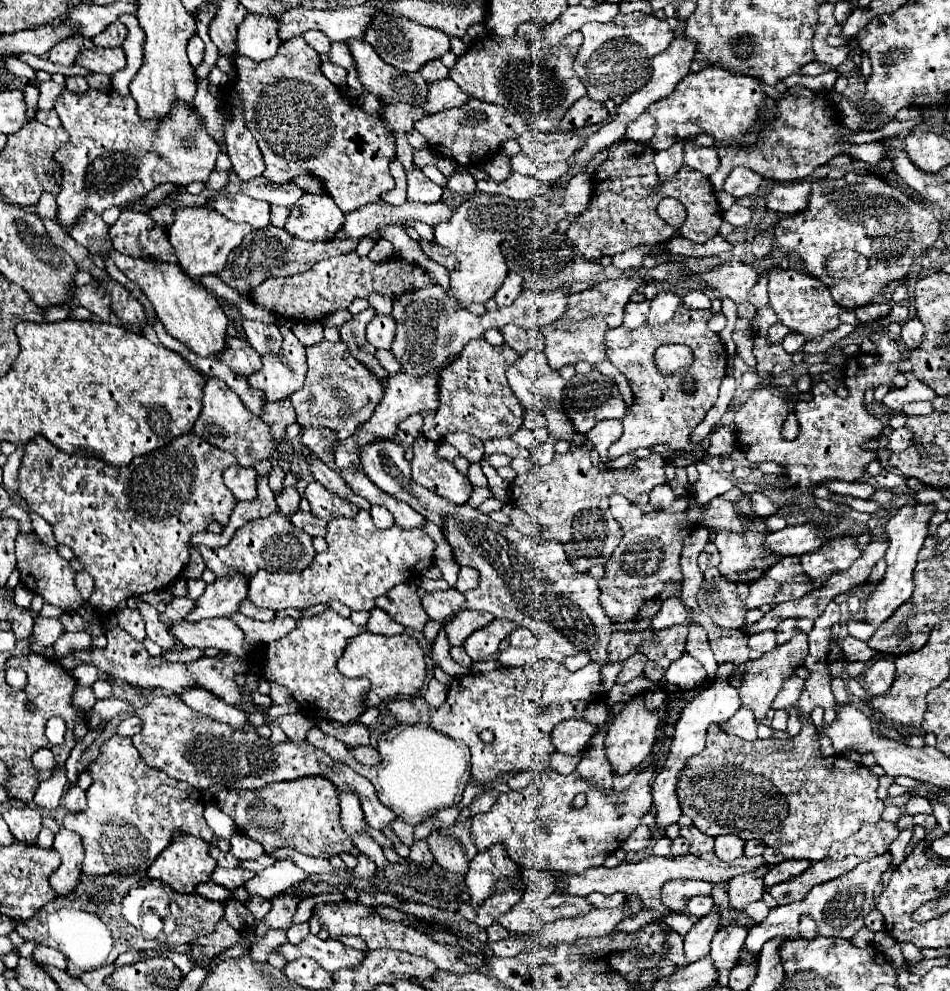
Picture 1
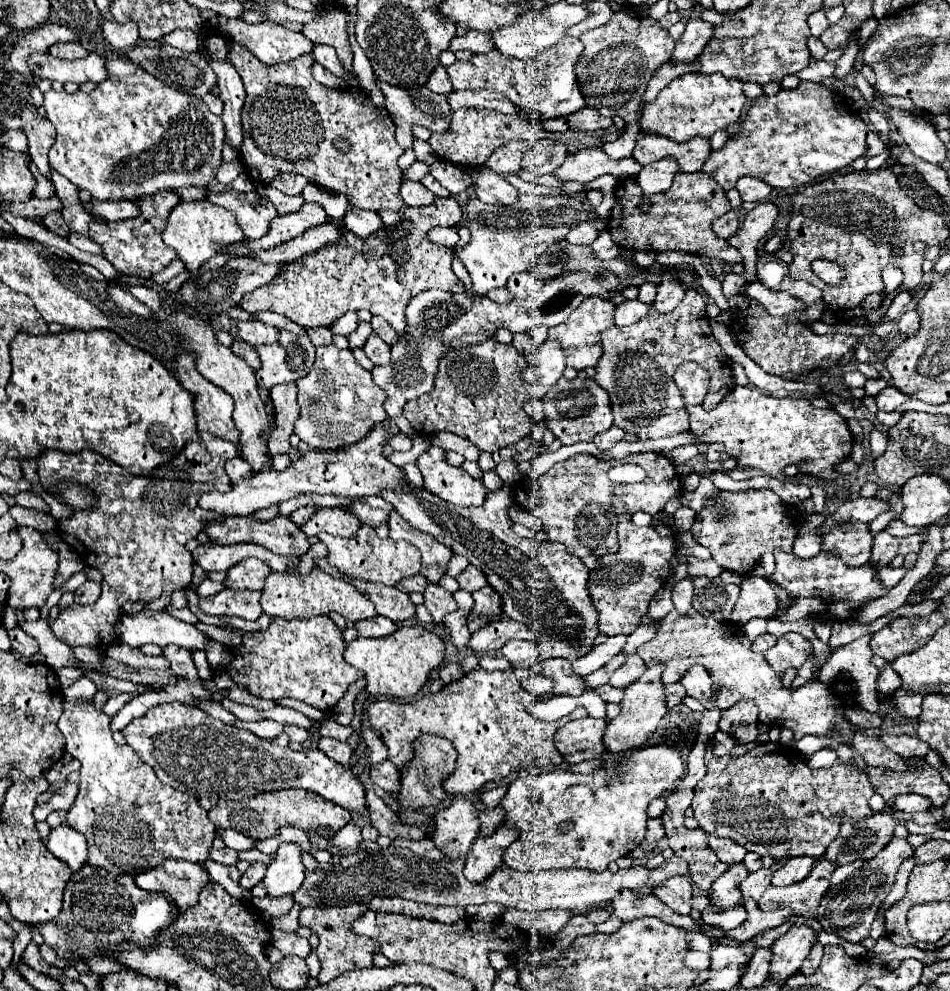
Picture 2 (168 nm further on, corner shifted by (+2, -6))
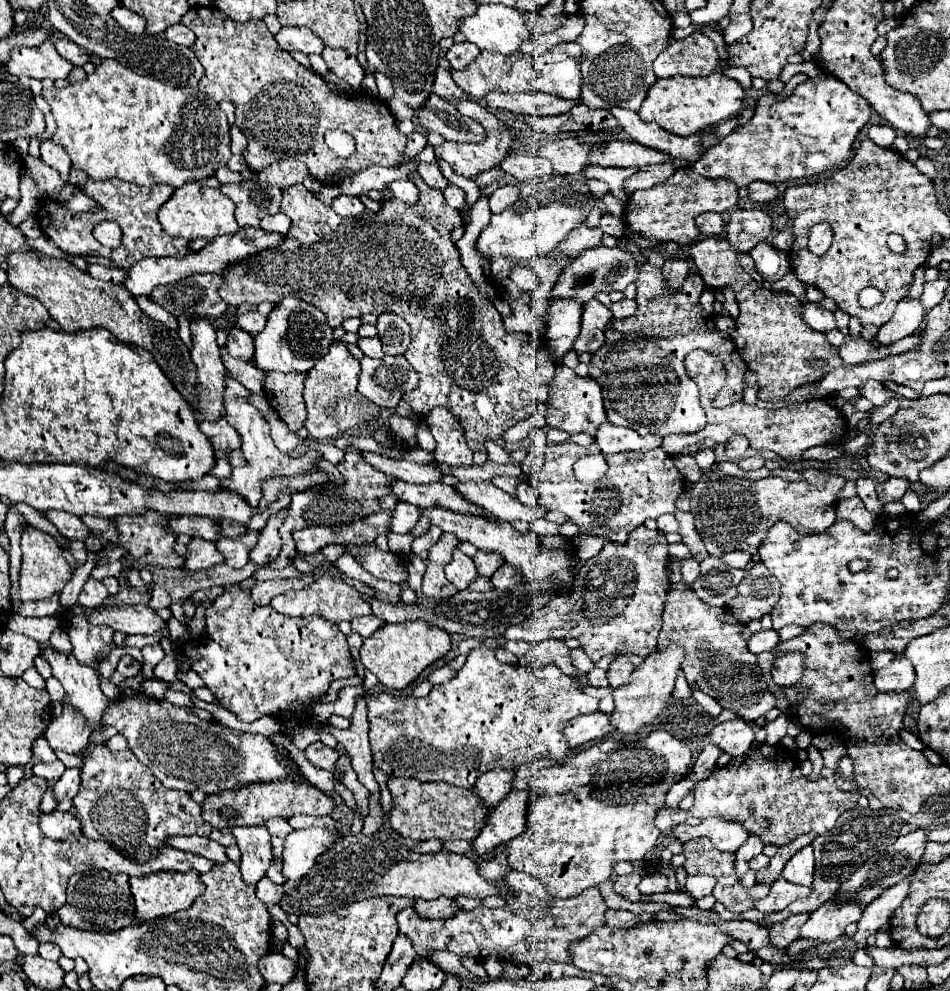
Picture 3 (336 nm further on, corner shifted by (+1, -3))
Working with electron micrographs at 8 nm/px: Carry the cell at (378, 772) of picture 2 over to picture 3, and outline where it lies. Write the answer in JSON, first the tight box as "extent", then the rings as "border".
{"extent":[386,778,488,840],"border":[[[388,778],[386,782],[392,794],[392,808],[390,808],[390,824],[396,832],[410,840],[474,840],[484,826],[484,818],[488,810],[476,798],[472,790],[456,788],[446,782],[420,782],[416,778]]]}

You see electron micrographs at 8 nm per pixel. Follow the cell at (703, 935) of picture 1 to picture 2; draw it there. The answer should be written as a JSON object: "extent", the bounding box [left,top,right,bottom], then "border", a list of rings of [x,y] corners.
{"extent":[709,863,749,907],"border":[[[735,863],[731,865],[713,885],[711,885],[711,895],[709,901],[717,907],[733,907],[737,903],[741,903],[743,895],[739,891],[739,883],[749,875],[749,871],[745,869],[743,863]]]}

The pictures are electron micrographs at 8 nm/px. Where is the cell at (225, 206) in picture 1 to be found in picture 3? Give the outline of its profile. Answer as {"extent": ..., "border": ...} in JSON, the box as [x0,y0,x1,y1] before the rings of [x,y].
{"extent":[220,180,282,228],"border":[[[246,180],[240,184],[224,184],[220,192],[236,204],[236,220],[242,228],[258,228],[260,220],[268,214],[276,214],[282,202],[282,190],[276,186],[262,186],[258,180]]]}

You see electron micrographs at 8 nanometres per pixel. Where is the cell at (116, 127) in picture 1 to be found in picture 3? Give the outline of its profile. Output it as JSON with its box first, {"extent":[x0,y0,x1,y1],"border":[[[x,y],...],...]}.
{"extent":[42,60,230,188],"border":[[[102,60],[94,74],[90,74],[86,80],[82,82],[74,82],[66,88],[50,88],[50,90],[42,90],[42,96],[46,98],[46,102],[50,104],[52,108],[52,116],[56,120],[56,134],[52,136],[52,140],[62,146],[70,160],[72,160],[72,166],[76,170],[82,170],[88,178],[92,180],[110,180],[110,178],[118,178],[118,180],[126,180],[126,182],[134,182],[134,184],[142,184],[142,186],[154,186],[154,184],[168,184],[172,188],[180,188],[182,184],[186,182],[192,182],[192,180],[204,180],[204,178],[210,178],[214,176],[214,172],[224,166],[228,160],[230,160],[230,134],[228,134],[228,122],[226,122],[226,114],[218,108],[218,104],[212,104],[208,100],[206,94],[202,94],[200,90],[196,88],[172,88],[168,84],[162,84],[160,80],[156,78],[150,78],[150,76],[140,76],[136,72],[132,72],[130,68],[122,66],[120,62],[116,60]]]}

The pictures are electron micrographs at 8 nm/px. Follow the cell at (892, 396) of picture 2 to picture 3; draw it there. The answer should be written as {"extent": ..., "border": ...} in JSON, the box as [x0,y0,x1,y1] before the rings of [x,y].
{"extent":[860,380,890,406],"border":[[[868,380],[866,384],[862,384],[860,392],[862,392],[862,396],[866,396],[876,406],[884,406],[890,400],[890,392],[876,380]]]}

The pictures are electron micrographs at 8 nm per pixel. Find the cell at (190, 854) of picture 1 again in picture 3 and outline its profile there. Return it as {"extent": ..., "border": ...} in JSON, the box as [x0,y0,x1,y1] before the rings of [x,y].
{"extent":[130,870,204,920],"border":[[[196,870],[188,872],[158,872],[150,876],[132,876],[130,878],[130,890],[134,894],[136,914],[140,920],[152,920],[168,914],[174,914],[178,910],[186,910],[192,906],[192,902],[202,894],[204,886],[200,882],[200,874]]]}

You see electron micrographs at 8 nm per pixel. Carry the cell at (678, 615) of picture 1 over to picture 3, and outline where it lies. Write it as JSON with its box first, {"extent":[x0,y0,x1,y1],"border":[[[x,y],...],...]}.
{"extent":[682,558,700,588],"border":[[[690,558],[690,560],[686,560],[682,564],[682,584],[686,584],[686,586],[692,588],[694,580],[698,578],[698,574],[700,574],[700,568],[698,568],[698,562],[696,560]]]}

